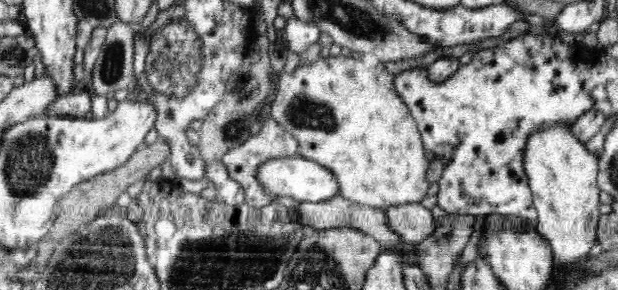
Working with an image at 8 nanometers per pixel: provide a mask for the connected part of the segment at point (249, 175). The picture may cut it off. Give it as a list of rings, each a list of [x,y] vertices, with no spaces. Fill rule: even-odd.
[[[268,118],[268,120],[264,120],[264,126],[256,136],[250,136],[246,142],[239,144],[223,155],[221,163],[226,169],[227,175],[235,180],[243,190],[243,202],[246,203],[246,206],[253,208],[253,210],[262,210],[268,204],[278,200],[279,196],[274,191],[270,191],[268,187],[264,187],[264,183],[258,179],[258,170],[268,160],[299,156],[300,141],[296,138],[292,132],[289,132],[285,126],[279,124],[274,118]]]

